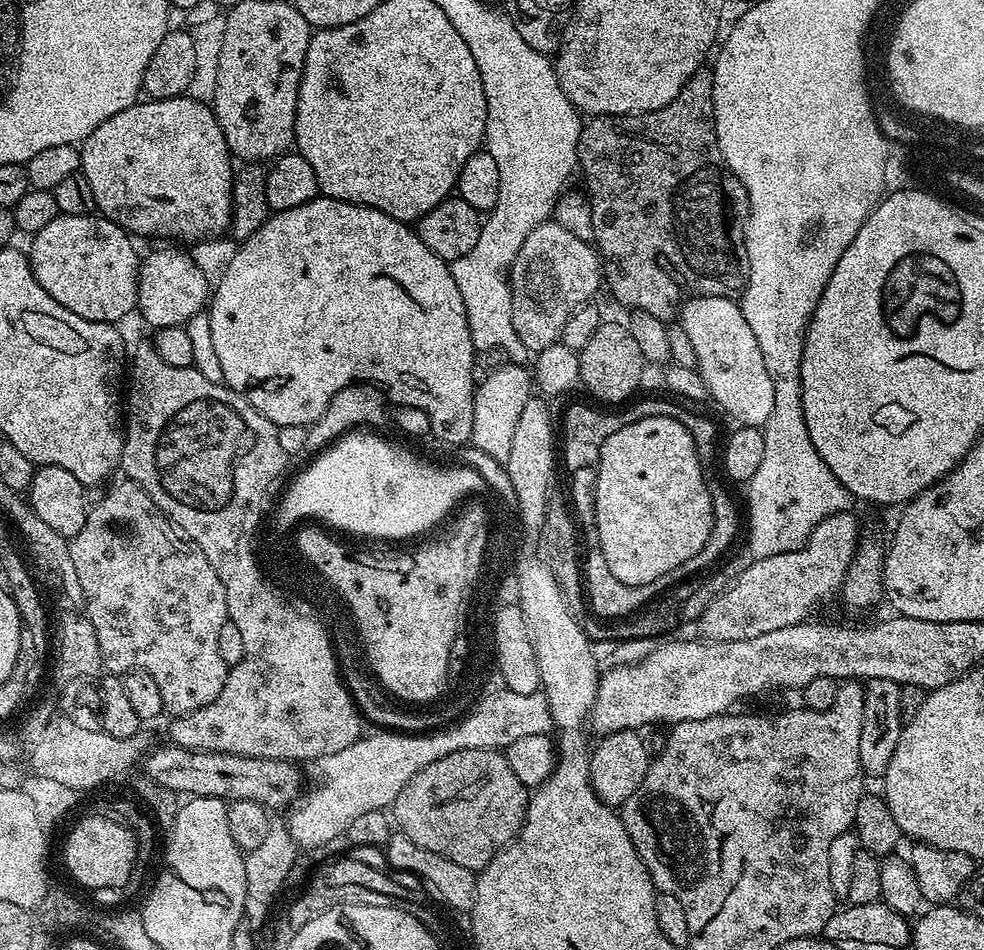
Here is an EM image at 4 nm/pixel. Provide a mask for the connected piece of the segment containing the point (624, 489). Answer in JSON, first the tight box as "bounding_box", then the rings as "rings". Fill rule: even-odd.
{"bounding_box":[595,416,712,586],"rings":[[[647,416],[614,431],[601,446],[599,463],[595,465],[596,531],[595,543],[610,566],[610,574],[618,582],[642,586],[670,574],[674,566],[682,566],[686,558],[694,558],[712,529],[712,492],[704,481],[701,453],[696,451],[694,438],[674,418]]]}

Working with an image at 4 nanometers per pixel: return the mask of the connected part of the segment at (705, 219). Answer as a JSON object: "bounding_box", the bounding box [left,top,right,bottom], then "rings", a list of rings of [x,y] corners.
{"bounding_box":[576,70,746,317],"rings":[[[698,70],[682,86],[678,98],[666,106],[653,112],[642,112],[630,116],[592,116],[581,127],[580,141],[576,147],[576,158],[579,171],[584,171],[584,180],[588,183],[586,195],[592,201],[592,240],[598,249],[599,255],[605,261],[612,263],[612,269],[606,272],[606,284],[612,287],[616,300],[625,304],[628,310],[640,309],[648,314],[667,317],[667,312],[681,299],[680,288],[685,288],[685,293],[697,296],[727,296],[739,293],[746,283],[746,268],[736,257],[732,249],[732,240],[728,237],[728,224],[724,221],[724,176],[726,165],[724,156],[718,146],[716,137],[716,115],[712,105],[712,73],[708,70]]]}

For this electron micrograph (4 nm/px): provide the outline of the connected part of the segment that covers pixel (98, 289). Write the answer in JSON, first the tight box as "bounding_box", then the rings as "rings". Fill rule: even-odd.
{"bounding_box":[26,214,140,325],"rings":[[[57,214],[54,222],[42,226],[31,240],[32,249],[27,249],[26,255],[32,273],[54,302],[82,318],[111,325],[137,311],[140,260],[132,245],[133,237],[114,221],[99,214]]]}

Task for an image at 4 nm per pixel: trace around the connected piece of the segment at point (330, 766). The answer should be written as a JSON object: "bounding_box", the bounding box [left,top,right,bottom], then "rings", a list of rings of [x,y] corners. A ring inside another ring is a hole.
{"bounding_box":[287,690,548,849],"rings":[[[501,690],[489,696],[481,695],[459,719],[439,730],[425,730],[419,734],[376,730],[373,736],[361,735],[359,740],[346,746],[346,750],[338,750],[338,754],[324,756],[311,765],[316,785],[309,792],[307,789],[299,803],[287,813],[288,833],[301,849],[320,848],[339,836],[341,839],[354,818],[370,814],[370,810],[387,809],[418,770],[458,750],[507,750],[518,738],[526,738],[526,734],[545,734],[548,728],[548,699],[543,691],[518,694]]]}

